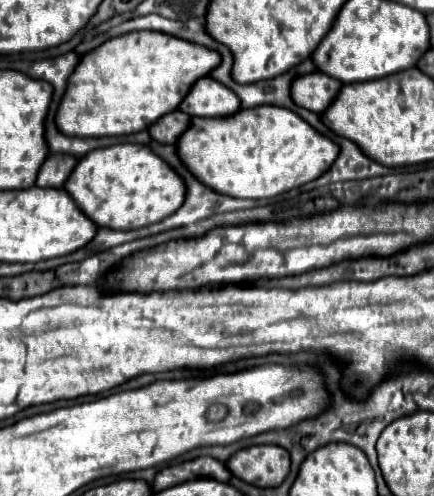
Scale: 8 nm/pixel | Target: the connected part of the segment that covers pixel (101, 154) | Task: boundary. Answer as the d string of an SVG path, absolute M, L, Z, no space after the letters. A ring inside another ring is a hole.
M115 144L85 154L63 188L75 200L77 208L101 228L137 230L161 222L173 214L185 198L183 180L141 144Z

